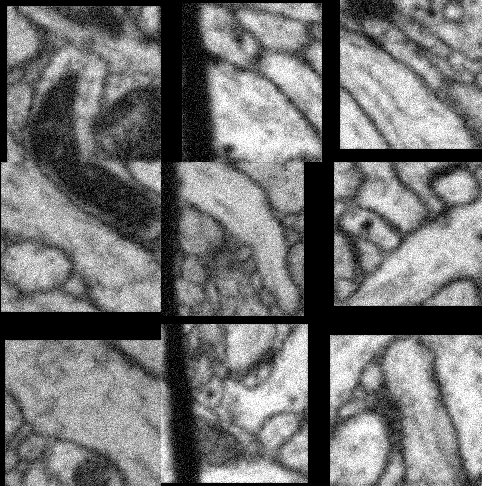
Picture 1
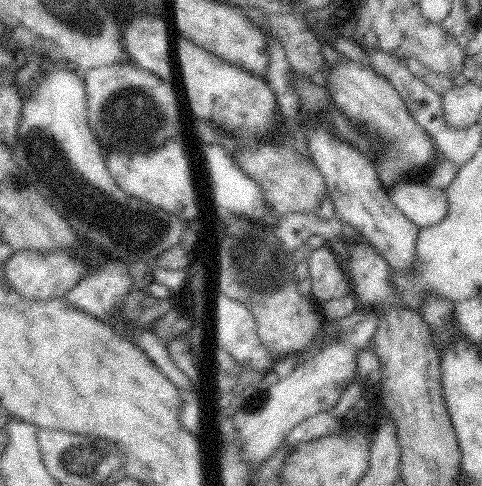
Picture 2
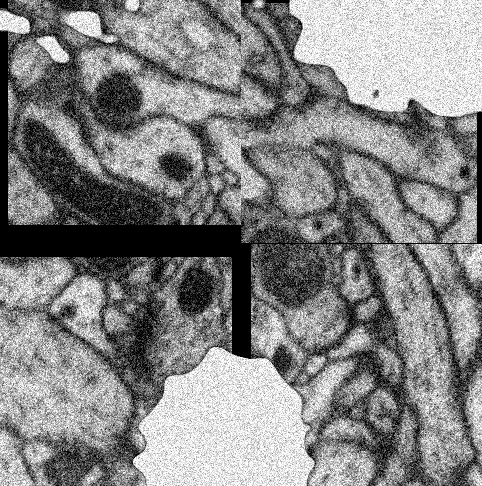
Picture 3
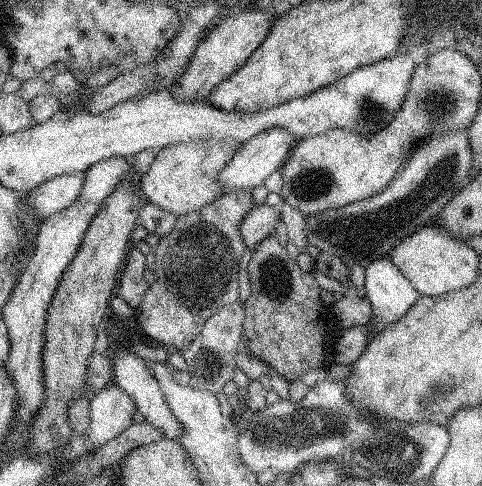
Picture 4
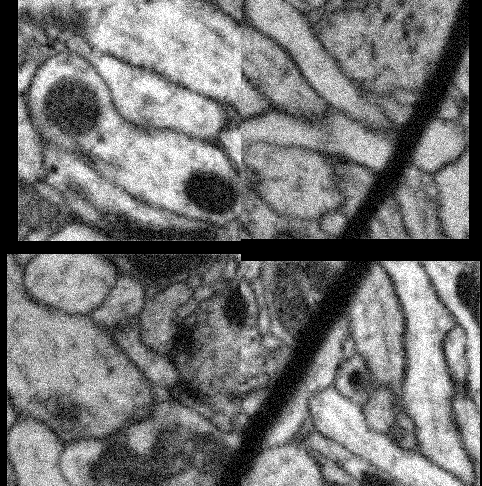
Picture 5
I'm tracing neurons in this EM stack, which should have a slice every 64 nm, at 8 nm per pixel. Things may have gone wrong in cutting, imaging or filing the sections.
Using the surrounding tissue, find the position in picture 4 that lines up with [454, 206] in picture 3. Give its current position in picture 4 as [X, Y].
[22, 203]

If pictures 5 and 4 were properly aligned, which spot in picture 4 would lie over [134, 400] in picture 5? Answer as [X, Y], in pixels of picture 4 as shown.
[375, 377]

